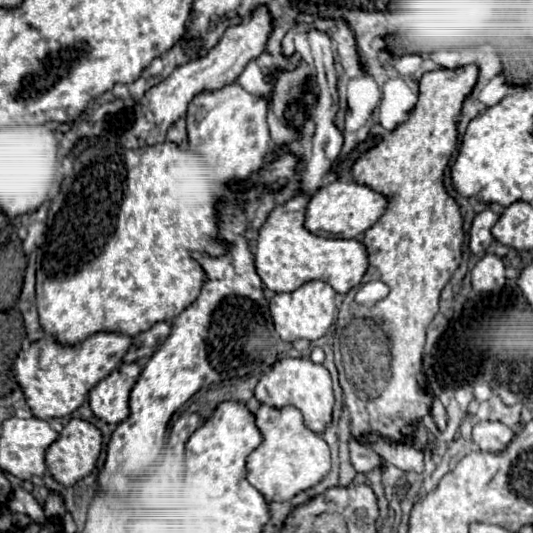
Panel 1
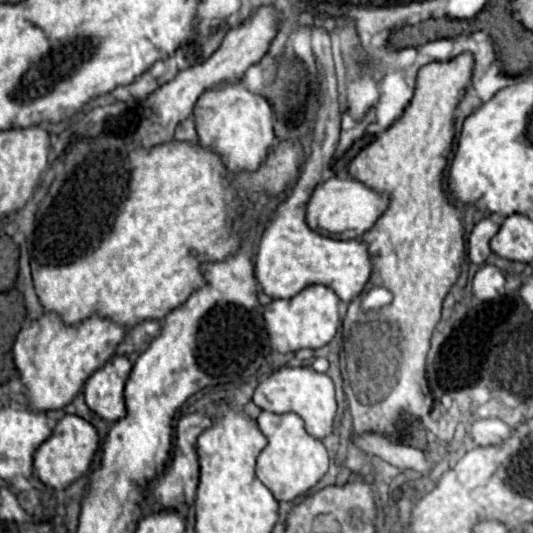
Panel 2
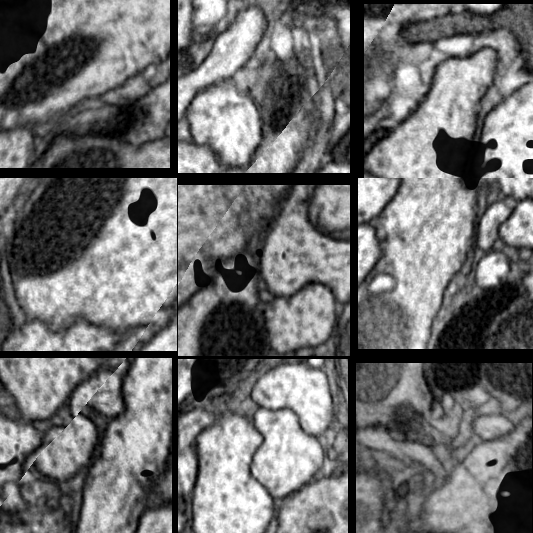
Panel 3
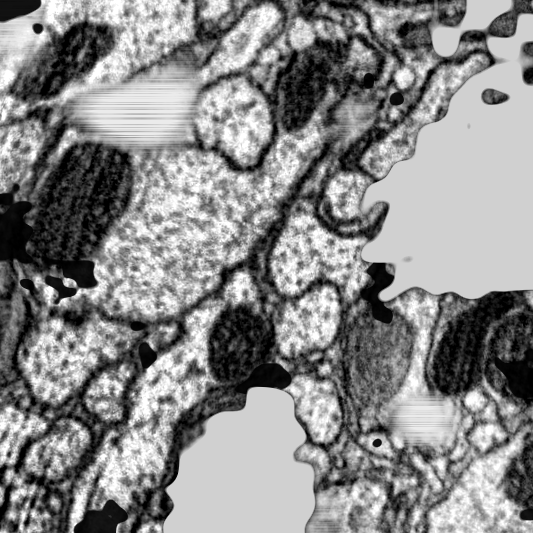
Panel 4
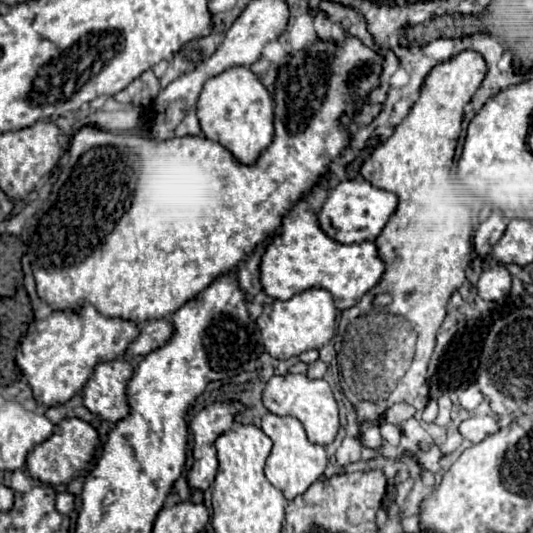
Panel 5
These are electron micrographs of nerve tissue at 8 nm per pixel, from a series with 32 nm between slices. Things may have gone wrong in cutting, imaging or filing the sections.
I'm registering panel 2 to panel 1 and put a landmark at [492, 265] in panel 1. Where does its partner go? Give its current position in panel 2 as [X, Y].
[492, 276]

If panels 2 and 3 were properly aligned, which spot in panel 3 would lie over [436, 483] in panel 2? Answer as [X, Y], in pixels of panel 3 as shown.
[446, 476]

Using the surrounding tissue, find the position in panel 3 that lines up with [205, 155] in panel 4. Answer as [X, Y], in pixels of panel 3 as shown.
[199, 148]

